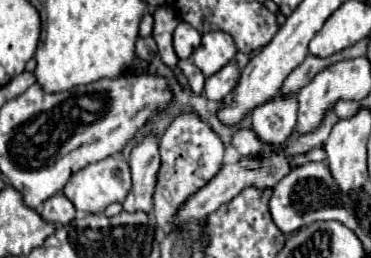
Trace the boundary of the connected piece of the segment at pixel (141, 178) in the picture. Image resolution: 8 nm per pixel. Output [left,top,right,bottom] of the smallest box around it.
[124,133,160,213]

